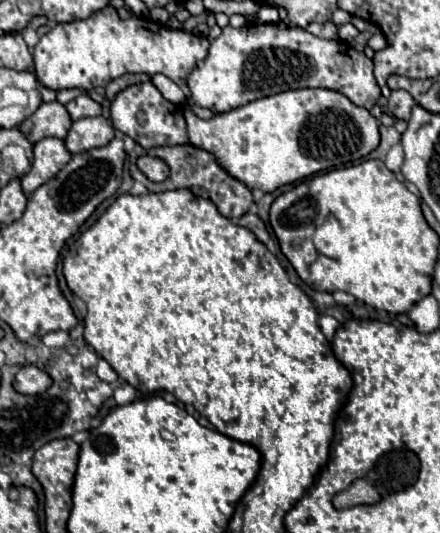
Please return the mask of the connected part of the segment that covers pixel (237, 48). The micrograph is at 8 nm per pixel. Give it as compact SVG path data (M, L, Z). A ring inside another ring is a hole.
M248 23L240 29L224 27L222 35L210 43L206 59L190 73L188 87L190 87L190 101L194 105L210 109L216 115L228 113L236 107L242 107L250 101L256 101L274 93L304 89L304 87L330 87L334 91L340 91L354 105L364 107L364 109L372 109L372 105L380 97L380 87L372 73L372 61L364 53L354 51L346 41L338 43L338 41L320 39L302 27L280 29L276 25L262 25L262 23L258 25Z

